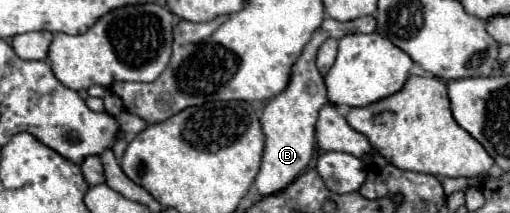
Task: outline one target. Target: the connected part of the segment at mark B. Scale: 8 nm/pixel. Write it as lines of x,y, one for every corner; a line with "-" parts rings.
362,16
350,22
338,22
334,18
324,18
322,26
314,32
312,40
306,44
302,56
298,62
292,66
292,76
290,84
284,92
274,96
260,118
264,136
266,136
266,148
262,156
262,166
256,176
256,190
260,196
270,196
278,194
282,188
286,188
290,182
294,182
300,174
306,172
312,154
314,154
314,126
318,120
320,108
328,102
326,98
326,84
324,78
320,76
316,68
316,52
320,44
326,38
342,38
346,34
356,34
356,32
374,32
376,30
376,18
374,16

